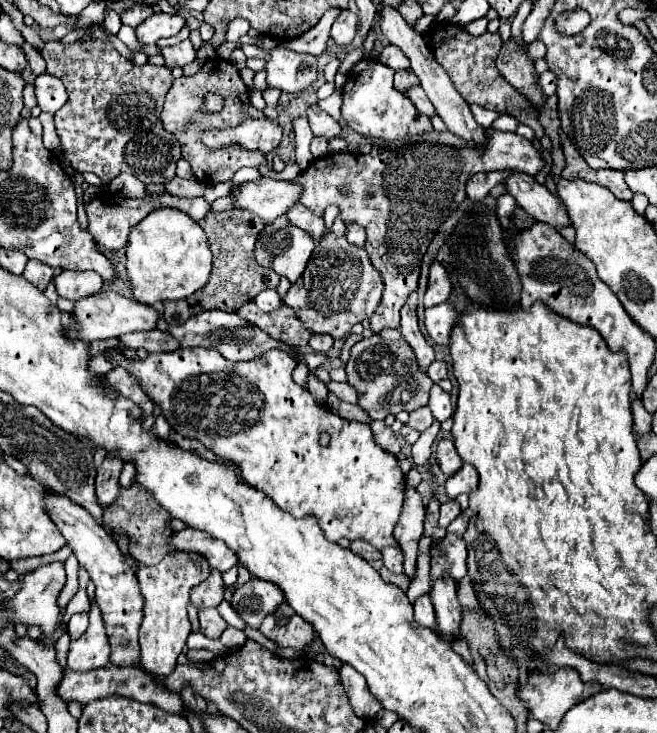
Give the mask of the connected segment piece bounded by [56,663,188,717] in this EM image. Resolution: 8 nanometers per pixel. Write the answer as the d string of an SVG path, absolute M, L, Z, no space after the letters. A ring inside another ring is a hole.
M108 663L106 667L100 669L92 669L92 671L72 671L72 669L64 669L64 679L60 679L58 687L56 687L56 695L60 695L60 699L64 699L64 703L70 701L78 701L82 705L86 705L88 701L94 699L104 699L110 695L122 695L140 703L150 703L166 713L176 713L176 715L188 715L180 695L176 695L174 691L164 691L164 687L160 687L160 683L156 683L156 677L148 675L146 671L140 671L140 667L116 667L112 663Z

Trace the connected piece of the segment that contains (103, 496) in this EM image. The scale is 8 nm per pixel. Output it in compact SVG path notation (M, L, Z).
M108 455L104 459L104 463L98 467L98 475L96 475L96 497L98 497L98 503L102 507L108 507L118 497L118 491L120 491L118 477L120 477L122 465L124 463L120 463L120 459L116 459L116 455Z

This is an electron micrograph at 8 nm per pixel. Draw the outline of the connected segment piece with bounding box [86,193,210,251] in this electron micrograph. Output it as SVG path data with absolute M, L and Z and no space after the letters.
M162 193L162 195L146 195L142 199L124 199L124 197L116 197L116 195L100 195L96 197L92 203L86 205L86 215L88 215L88 231L94 237L94 241L110 251L122 249L128 243L128 233L130 229L140 223L150 211L154 211L156 207L176 207L180 211L184 211L186 215L190 215L194 221L200 221L208 211L210 211L210 203L206 203L204 197L194 197L194 199L180 199L174 197L170 193Z

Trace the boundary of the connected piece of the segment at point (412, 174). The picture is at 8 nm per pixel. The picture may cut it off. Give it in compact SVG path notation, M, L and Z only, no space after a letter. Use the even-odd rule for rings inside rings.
M488 129L484 147L450 147L422 141L396 149L372 147L368 155L330 153L316 159L294 181L304 187L300 203L312 213L322 215L328 205L338 205L344 223L360 223L366 229L366 251L384 279L382 301L370 319L372 333L380 335L382 329L400 325L400 309L418 287L420 261L438 227L464 201L466 181L480 171L504 169L536 175L542 167L544 159L528 139ZM342 185L348 187L348 195L340 195Z

